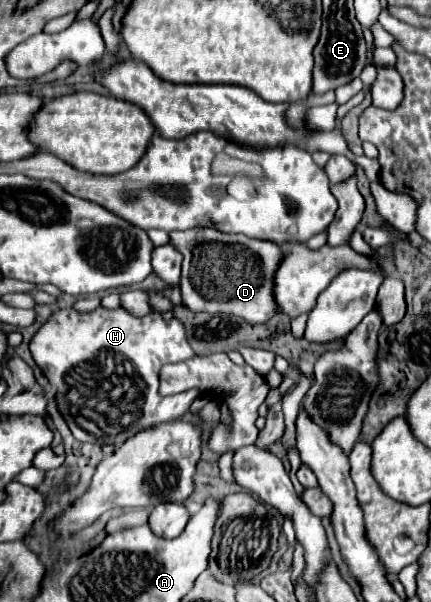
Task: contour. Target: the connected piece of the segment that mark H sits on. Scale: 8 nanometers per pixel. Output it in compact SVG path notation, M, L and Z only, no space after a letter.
M64 307L54 311L48 321L36 331L30 341L30 351L36 365L46 373L50 383L56 385L58 409L78 441L88 441L96 445L120 445L124 443L124 439L130 439L132 435L148 427L180 419L198 397L198 391L190 389L182 395L164 397L162 403L162 395L158 393L160 367L166 363L186 361L194 357L194 353L184 337L184 325L174 317L170 321L164 321L160 313L136 317L124 307L98 307L84 313L76 311L74 307Z

